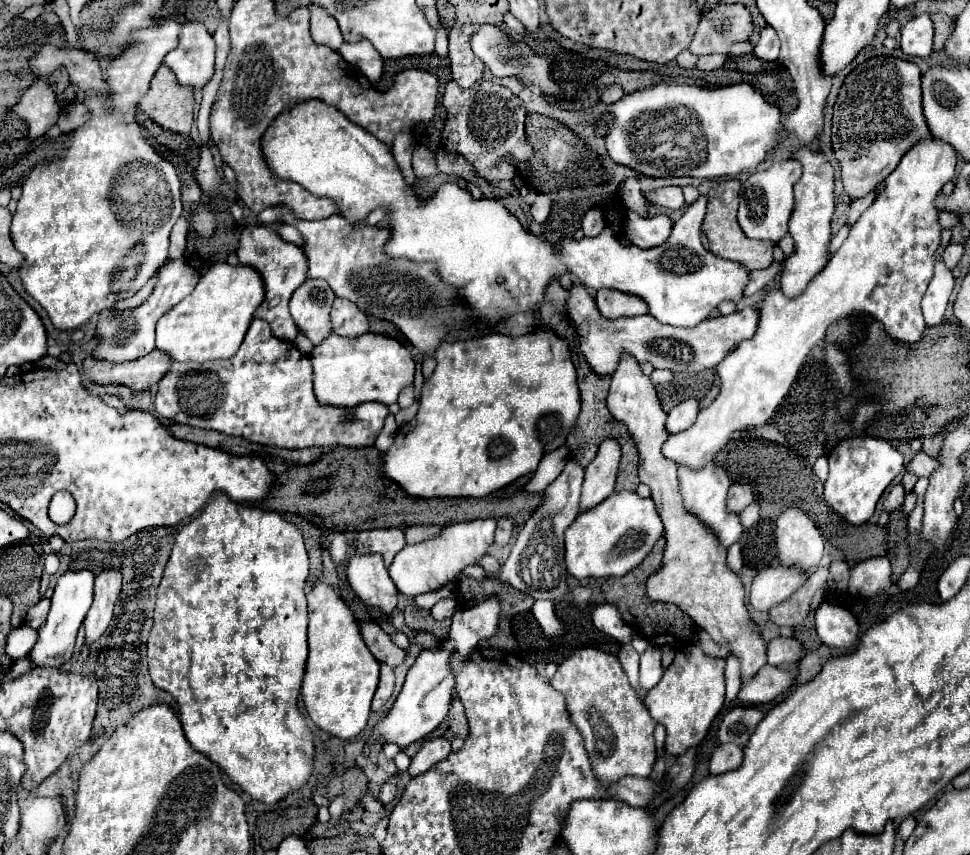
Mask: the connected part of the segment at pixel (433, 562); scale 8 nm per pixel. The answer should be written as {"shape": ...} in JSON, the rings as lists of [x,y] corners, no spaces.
{"shape":[[[472,520],[462,524],[452,524],[442,528],[442,532],[434,538],[428,538],[424,542],[404,546],[400,554],[396,554],[390,570],[390,578],[394,580],[396,588],[406,596],[418,596],[426,592],[436,592],[444,588],[448,582],[462,576],[462,572],[468,566],[474,566],[482,560],[482,556],[488,554],[490,546],[494,544],[494,532],[496,532],[496,520]]]}

